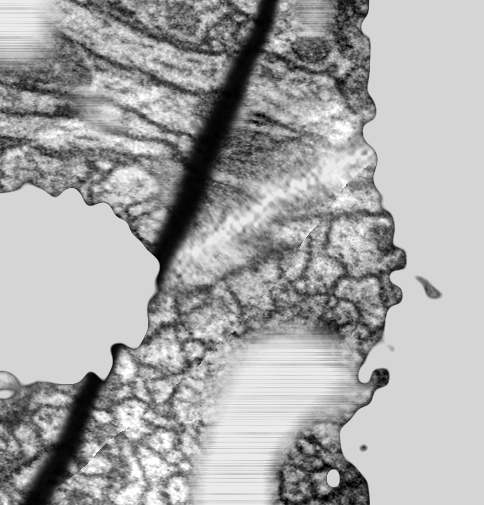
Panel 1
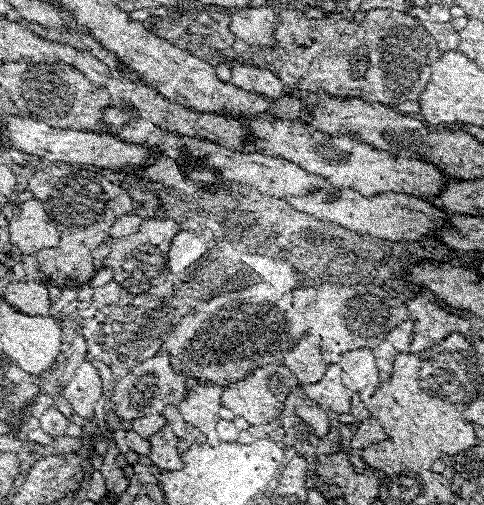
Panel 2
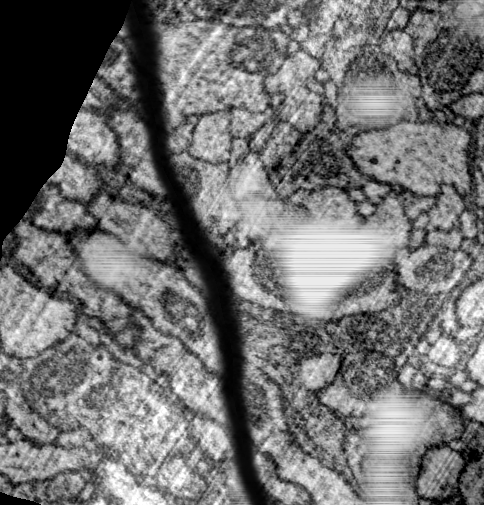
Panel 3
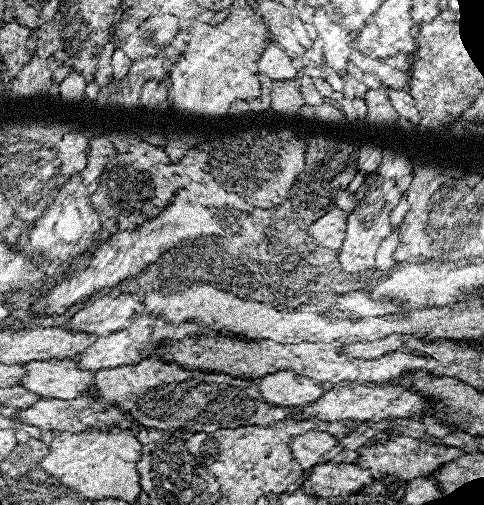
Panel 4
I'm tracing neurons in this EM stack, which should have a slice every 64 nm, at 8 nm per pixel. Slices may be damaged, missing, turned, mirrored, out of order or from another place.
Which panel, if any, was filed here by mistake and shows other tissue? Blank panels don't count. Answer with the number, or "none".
none

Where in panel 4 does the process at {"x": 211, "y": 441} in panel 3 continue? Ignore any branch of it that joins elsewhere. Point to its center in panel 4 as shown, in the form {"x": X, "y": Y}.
{"x": 283, "y": 388}

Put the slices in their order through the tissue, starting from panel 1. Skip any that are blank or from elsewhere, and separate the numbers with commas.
1, 4, 2, 3

